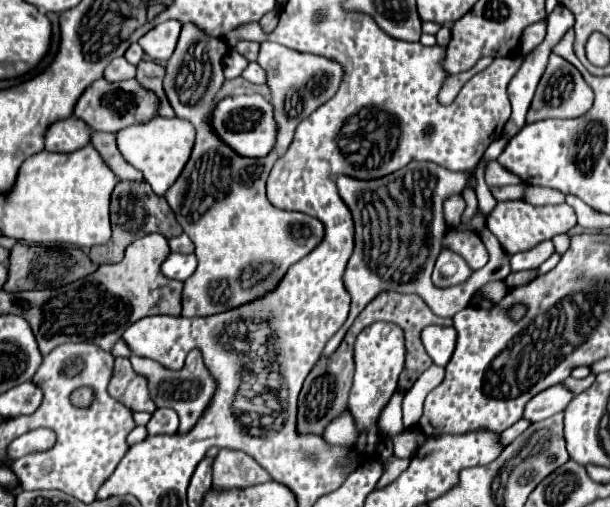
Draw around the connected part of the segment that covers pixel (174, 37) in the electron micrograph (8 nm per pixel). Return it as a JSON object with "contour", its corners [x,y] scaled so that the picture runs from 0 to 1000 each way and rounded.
{"contour":[[[272,41],[230,73],[226,85],[249,120],[275,120],[289,97],[295,53],[292,41]]]}

